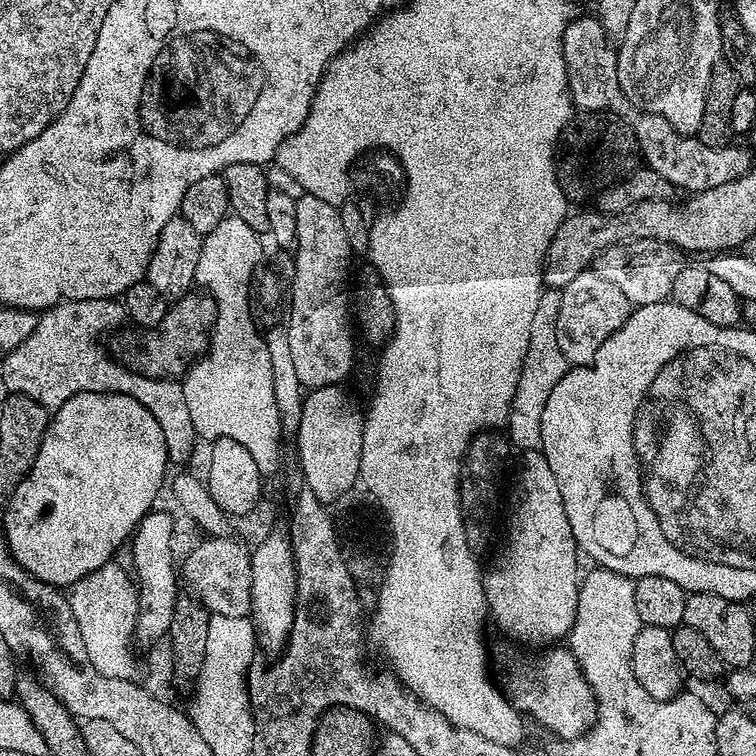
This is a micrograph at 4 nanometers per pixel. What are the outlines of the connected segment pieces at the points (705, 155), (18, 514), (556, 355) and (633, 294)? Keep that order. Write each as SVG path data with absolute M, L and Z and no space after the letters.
M577 15L566 26L564 37L560 41L568 92L572 95L573 105L584 114L607 110L611 115L626 121L636 136L636 146L643 163L650 170L662 174L662 178L666 178L666 182L670 182L673 189L685 188L685 193L688 194L705 192L745 176L753 167L752 156L747 152L747 147L711 148L695 136L681 136L674 130L674 126L670 126L670 122L666 122L661 116L633 108L631 102L622 94L618 82L617 49L606 30L602 30L595 15Z
M121 392L74 394L74 398L62 402L62 406L51 413L48 428L41 440L41 448L37 452L37 457L34 458L28 476L17 486L3 509L3 512L5 512L2 535L8 543L8 551L34 578L38 578L47 584L55 584L61 590L67 589L79 582L80 579L86 578L92 571L98 570L103 564L109 563L120 546L136 531L137 526L142 522L142 518L153 511L152 503L155 502L160 487L163 484L165 487L166 484L164 471L167 468L170 468L170 461L166 450L166 438L162 438L162 426L158 426L158 418L154 418L154 414L150 414L150 410L146 410L146 406L142 406L142 402L138 402L138 398L130 398Z
M546 290L538 302L538 311L534 313L534 323L530 326L530 346L526 346L526 358L522 362L518 390L514 390L514 402L510 406L506 425L507 439L515 447L517 444L520 450L539 449L542 442L542 413L546 410L546 402L550 398L550 393L554 391L554 386L558 386L558 382L562 382L562 378L568 373L570 367L566 354L562 354L562 349L558 346L558 306L562 306L559 291Z
M630 240L615 244L602 250L594 261L594 271L614 282L614 286L626 294L633 306L665 303L671 297L674 282L685 266L685 253L672 244L663 244L657 240Z

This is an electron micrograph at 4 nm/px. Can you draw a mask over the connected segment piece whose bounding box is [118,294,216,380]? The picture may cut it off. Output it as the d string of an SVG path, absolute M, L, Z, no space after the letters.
M187 294L175 301L164 316L162 327L149 331L141 348L136 345L134 337L126 337L118 353L119 359L127 367L139 370L145 376L154 376L157 380L183 377L193 363L208 351L212 323L216 320L216 303L212 297L194 295Z

